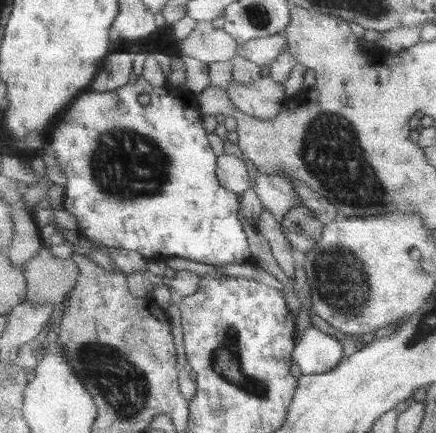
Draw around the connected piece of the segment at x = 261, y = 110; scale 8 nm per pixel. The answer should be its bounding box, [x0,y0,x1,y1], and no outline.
[227,76,289,121]

